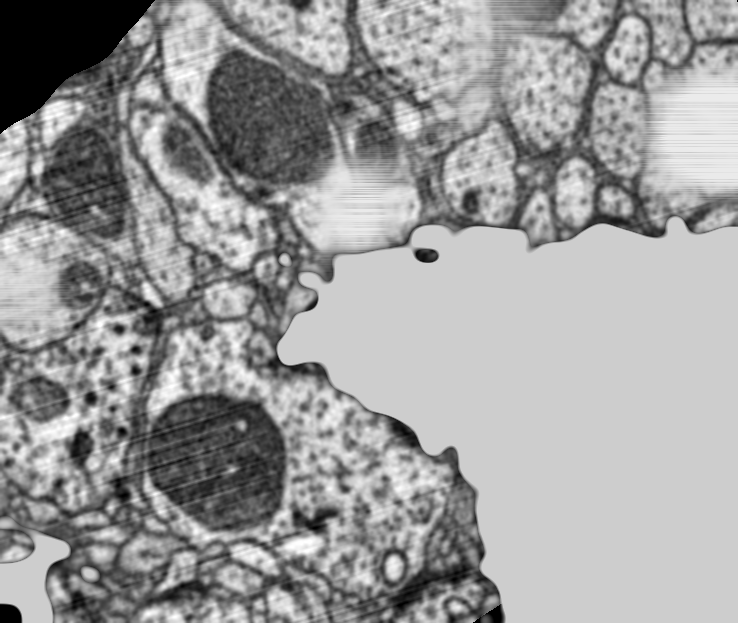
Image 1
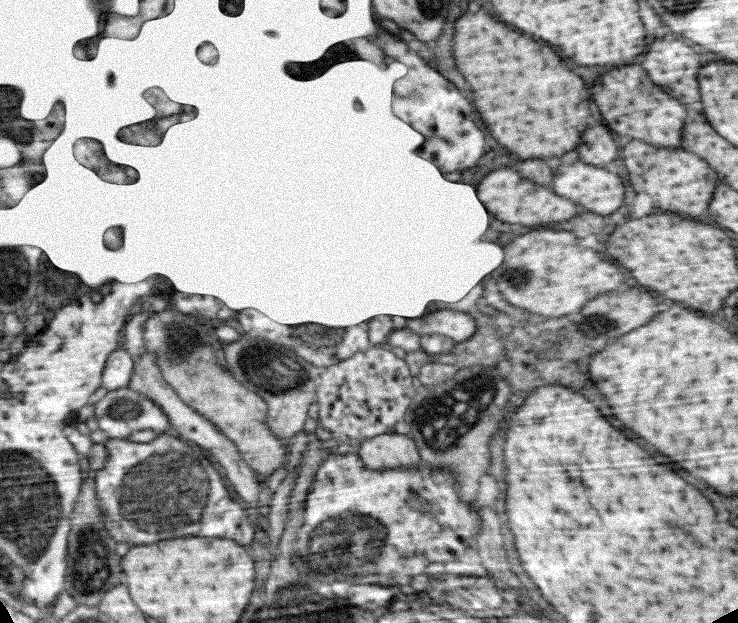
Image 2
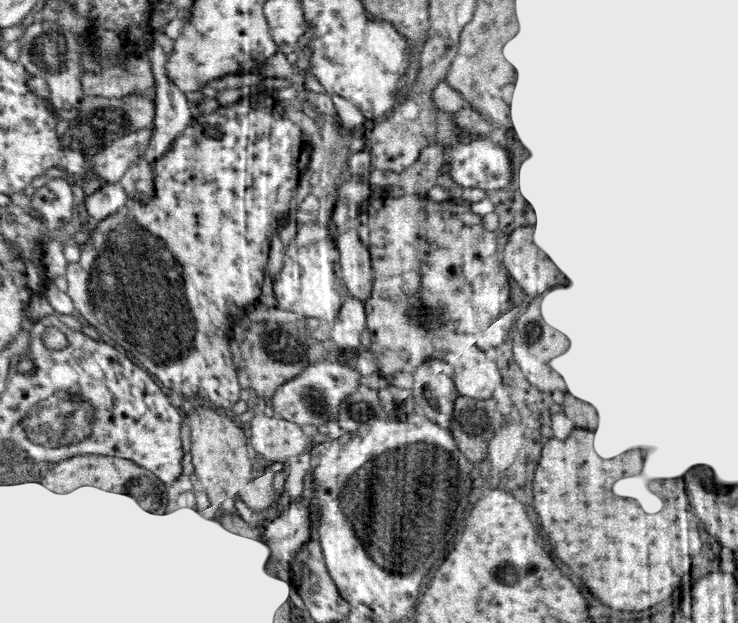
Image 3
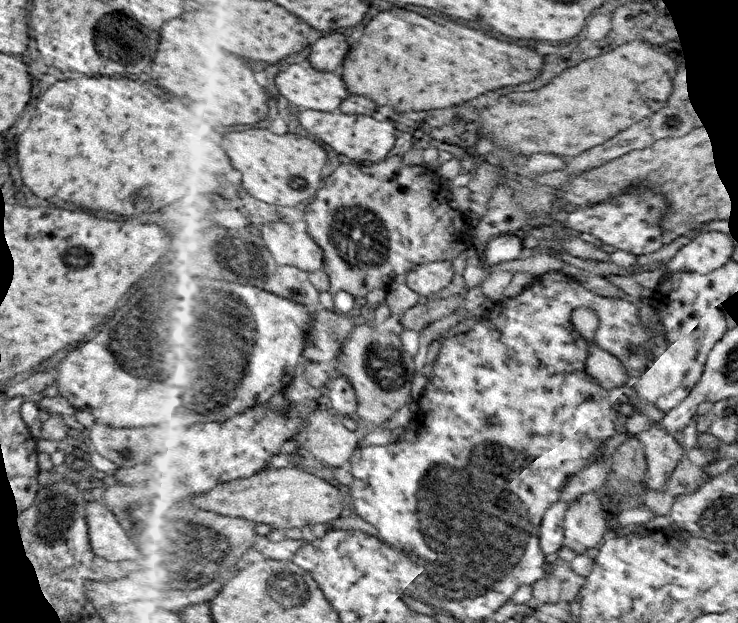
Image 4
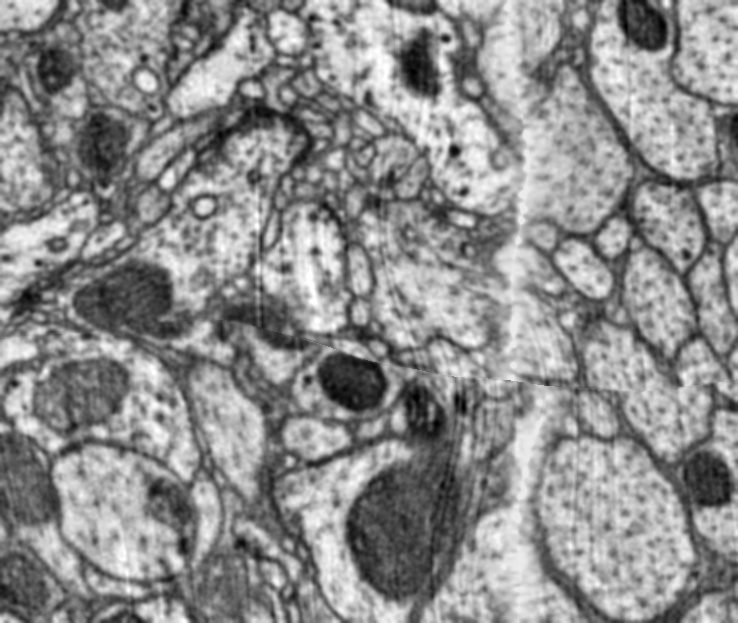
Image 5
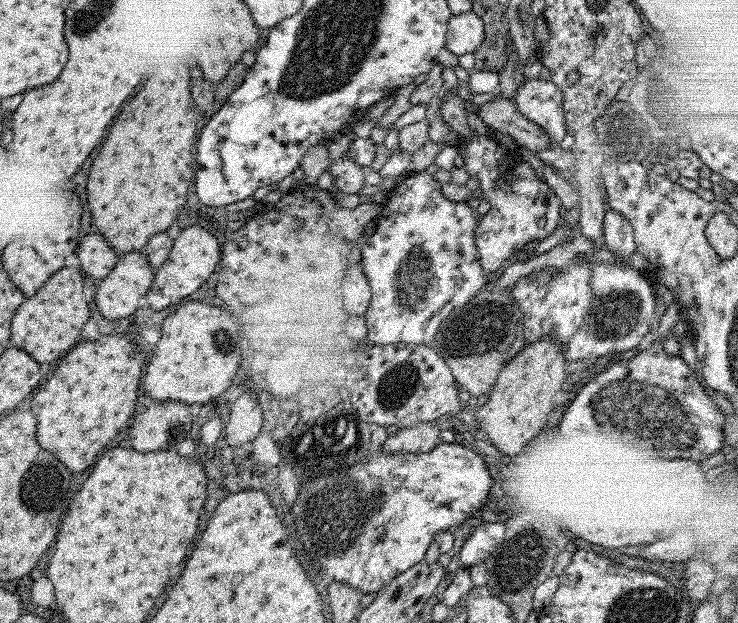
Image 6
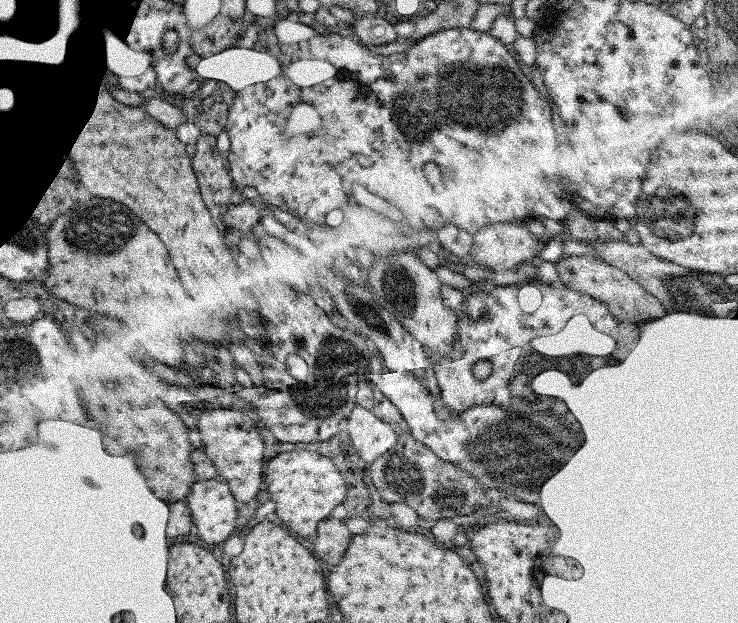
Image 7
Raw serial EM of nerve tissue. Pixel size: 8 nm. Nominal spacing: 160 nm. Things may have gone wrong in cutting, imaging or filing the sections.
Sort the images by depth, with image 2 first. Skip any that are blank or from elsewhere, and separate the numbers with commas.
2, 6, 5, 3, 4, 1, 7

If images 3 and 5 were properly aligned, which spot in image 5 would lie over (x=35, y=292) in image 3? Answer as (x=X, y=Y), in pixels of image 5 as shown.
(x=21, y=297)

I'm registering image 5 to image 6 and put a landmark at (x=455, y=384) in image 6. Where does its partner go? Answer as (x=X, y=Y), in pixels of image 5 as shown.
(x=285, y=383)

